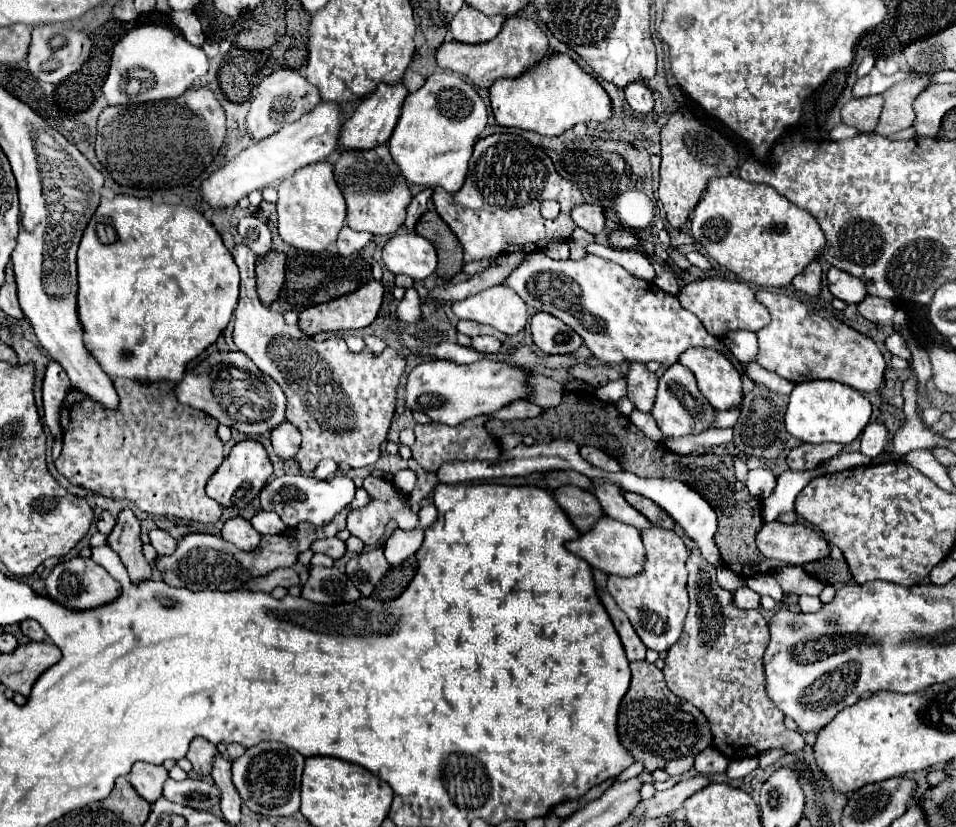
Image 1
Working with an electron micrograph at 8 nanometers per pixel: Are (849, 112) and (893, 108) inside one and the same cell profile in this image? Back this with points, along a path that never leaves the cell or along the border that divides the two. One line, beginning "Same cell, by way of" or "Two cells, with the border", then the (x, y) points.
Two cells, with the border (875, 131), (875, 128), (879, 123), (879, 118), (884, 104), (884, 98), (882, 97), (882, 95)

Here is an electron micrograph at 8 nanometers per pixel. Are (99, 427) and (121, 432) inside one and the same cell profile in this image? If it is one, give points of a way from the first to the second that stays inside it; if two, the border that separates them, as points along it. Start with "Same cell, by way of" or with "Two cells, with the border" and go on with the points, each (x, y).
Same cell, by way of (108, 437)

